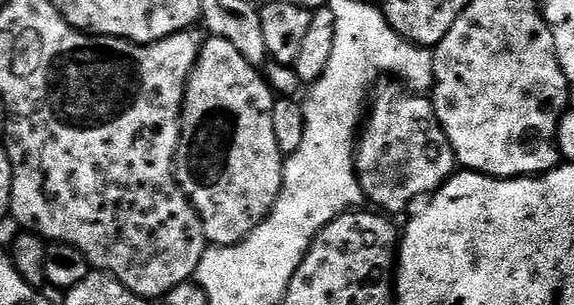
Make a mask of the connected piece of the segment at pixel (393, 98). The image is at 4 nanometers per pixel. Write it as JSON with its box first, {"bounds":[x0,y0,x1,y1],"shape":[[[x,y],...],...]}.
{"bounds":[354,85,456,216],"shape":[[[393,85],[384,87],[375,98],[373,95],[354,155],[365,201],[390,216],[433,194],[456,170],[454,153],[436,116],[433,101],[407,92],[401,85]]]}

